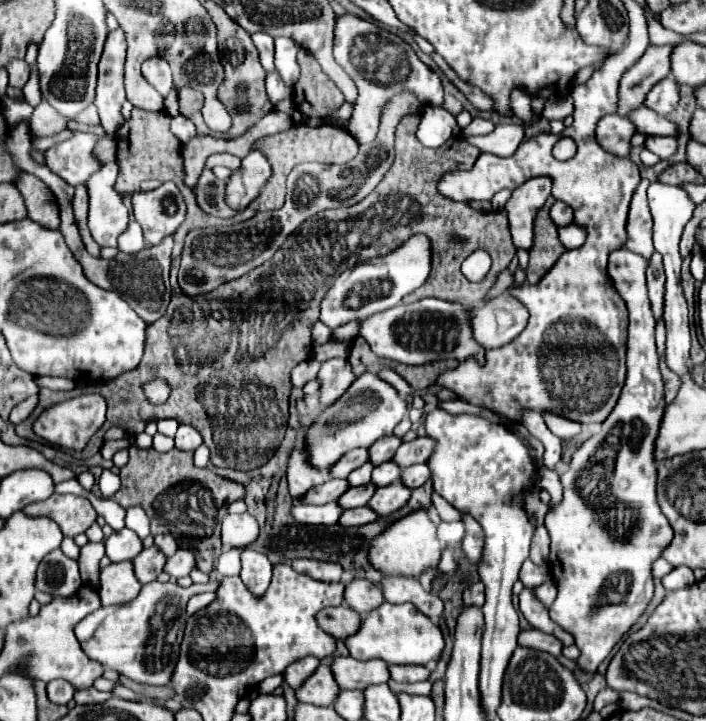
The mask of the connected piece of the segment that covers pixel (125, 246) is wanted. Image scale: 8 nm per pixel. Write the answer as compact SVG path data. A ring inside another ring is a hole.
M130 219L126 233L122 233L118 237L118 249L124 251L124 253L138 253L144 247L146 247L146 241L142 237L142 229L134 219Z

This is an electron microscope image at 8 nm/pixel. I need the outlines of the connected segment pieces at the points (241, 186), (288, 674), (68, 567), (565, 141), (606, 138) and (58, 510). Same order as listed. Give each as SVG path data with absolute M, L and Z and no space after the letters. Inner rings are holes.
M250 153L242 159L238 171L232 173L226 185L226 203L234 211L248 207L248 203L258 195L260 187L270 177L270 165L262 153Z
M306 655L306 657L302 657L302 659L296 659L294 663L290 663L288 667L286 667L286 671L284 671L284 681L294 689L294 687L298 687L304 679L308 679L314 671L316 671L316 667L318 667L318 659L316 657L312 657L312 655Z
M60 549L42 559L36 575L36 587L54 597L70 597L82 585L78 563L68 559Z
M562 137L554 145L552 153L561 161L568 160L576 154L577 146L572 138Z
M608 113L604 115L600 121L598 121L598 127L596 127L596 139L598 143L614 153L614 155L622 155L622 157L628 157L628 151L630 151L630 137L636 133L634 125L618 115L618 113Z
M52 493L44 501L30 503L28 515L44 515L54 519L66 537L76 537L78 533L84 533L96 521L96 511L86 497L58 493Z

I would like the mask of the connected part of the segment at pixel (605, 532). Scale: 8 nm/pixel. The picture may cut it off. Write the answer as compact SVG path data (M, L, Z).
M614 249L608 255L608 275L614 281L618 295L624 299L630 325L628 325L628 345L626 345L626 383L618 397L616 407L602 423L602 431L590 437L574 453L574 463L560 475L564 487L564 499L554 511L546 515L546 529L550 535L550 571L558 585L558 597L550 605L550 619L574 635L580 657L576 659L582 673L594 673L598 665L610 655L612 647L620 637L636 623L644 613L648 601L654 593L654 583L650 575L650 565L662 553L662 547L670 543L674 531L668 519L662 515L656 495L656 461L654 461L654 439L658 435L658 421L664 411L664 381L658 369L658 353L654 343L656 321L650 311L650 301L646 295L646 259L628 249Z

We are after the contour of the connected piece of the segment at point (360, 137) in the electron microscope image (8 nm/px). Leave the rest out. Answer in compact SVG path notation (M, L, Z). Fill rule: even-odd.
M342 15L336 19L334 29L334 59L336 63L350 75L350 79L358 87L358 103L372 105L372 113L352 113L348 121L348 131L354 135L358 143L370 143L374 135L378 133L378 119L380 119L380 105L390 99L390 95L396 95L400 91L414 91L424 107L442 105L444 101L444 89L440 77L424 65L414 49L400 37L394 37L390 33L382 33L382 29L374 23L362 21L354 15ZM388 43L388 51L386 51ZM396 45L396 51L392 51Z

